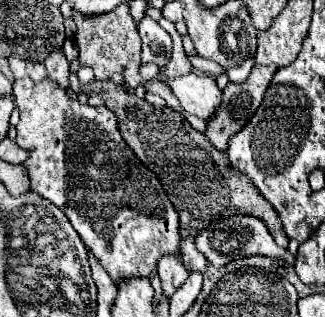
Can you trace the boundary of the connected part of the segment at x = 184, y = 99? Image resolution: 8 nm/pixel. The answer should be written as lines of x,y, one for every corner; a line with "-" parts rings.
142,64
140,72
146,80
164,82
172,90
172,94
178,98
178,102
186,114
208,120
220,104
222,90
216,86
216,80
212,76
190,72
184,76
168,78
168,76
160,74
156,64

